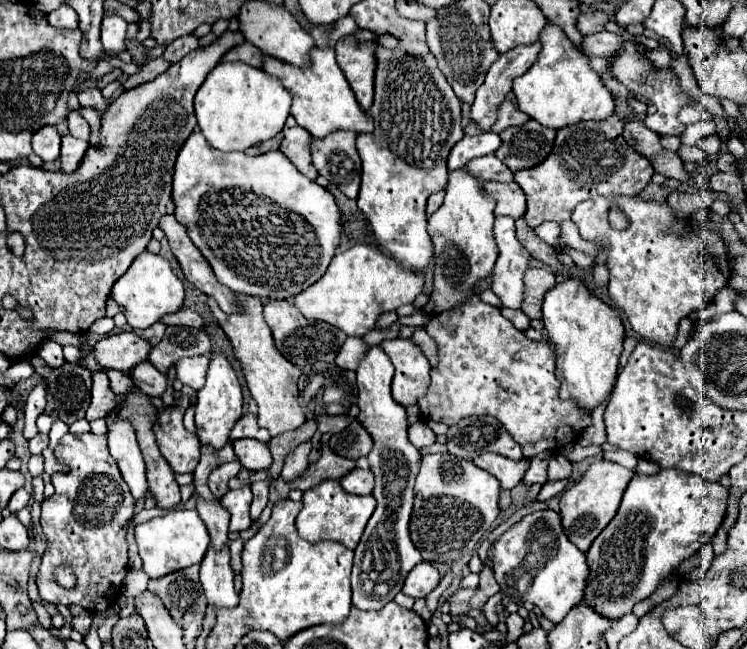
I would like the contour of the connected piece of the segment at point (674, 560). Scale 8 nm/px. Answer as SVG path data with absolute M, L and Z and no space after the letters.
M661 469L651 477L635 475L625 489L617 515L585 553L589 577L583 603L611 621L631 613L685 559L713 539L727 511L727 495L729 489L721 483L679 469Z

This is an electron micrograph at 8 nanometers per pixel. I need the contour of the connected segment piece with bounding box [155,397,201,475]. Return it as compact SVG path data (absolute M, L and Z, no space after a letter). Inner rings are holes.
M183 397L177 403L177 407L163 411L155 425L157 445L177 475L193 473L199 463L201 441L197 435L189 433L183 427L183 413L185 413L187 405L189 405L189 401L187 401L187 397Z

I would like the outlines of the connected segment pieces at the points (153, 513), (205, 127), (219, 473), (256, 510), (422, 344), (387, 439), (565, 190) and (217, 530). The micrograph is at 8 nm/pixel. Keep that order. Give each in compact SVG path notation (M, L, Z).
M154 507L152 509L143 509L140 513L138 513L137 515L134 516L133 518L133 526L147 522L157 516L163 516L165 514L167 514L169 511L171 511L173 509L169 509L169 510L164 510L164 509L160 509L158 507Z
M221 61L207 75L195 95L195 115L199 129L215 149L245 151L251 145L275 137L283 129L285 119L289 117L291 101L293 97L289 89L285 89L277 77L241 61Z
M235 459L235 461L223 463L223 465L219 465L217 469L211 471L211 475L209 475L209 489L213 491L213 495L217 499L221 499L227 493L227 489L229 489L227 483L229 483L231 477L235 477L239 473L239 469L241 469L241 463Z
M255 481L251 485L253 489L253 503L251 503L251 519L257 521L261 511L265 509L267 505L267 495L269 495L269 483L267 481Z
M415 327L413 335L411 335L411 341L423 351L423 355L429 359L431 365L437 363L437 347L435 347L435 341L427 335L427 331L423 327Z
M379 345L369 347L357 367L357 389L359 389L359 421L367 427L373 437L373 449L367 455L373 475L377 509L371 515L363 537L355 549L355 563L351 573L353 605L359 609L381 609L385 603L401 591L403 581L419 561L421 553L415 549L409 537L409 517L413 507L413 485L419 471L419 451L407 439L407 417L405 407L391 399L393 365Z
M613 115L605 121L581 121L557 131L551 155L539 167L515 173L515 181L527 195L525 221L537 227L545 221L569 219L579 201L595 195L637 195L651 181L653 167L623 137L623 121Z
M197 497L197 513L203 519L211 543L215 549L223 549L223 545L229 543L229 513L227 509L221 507L221 503L213 501L203 501Z

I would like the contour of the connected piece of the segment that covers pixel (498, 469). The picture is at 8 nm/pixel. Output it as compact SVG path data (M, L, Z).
M481 453L479 457L473 459L473 463L485 471L489 471L493 477L499 479L503 489L513 489L525 475L529 461L521 459L521 461L513 461L507 457L499 457L495 453Z

